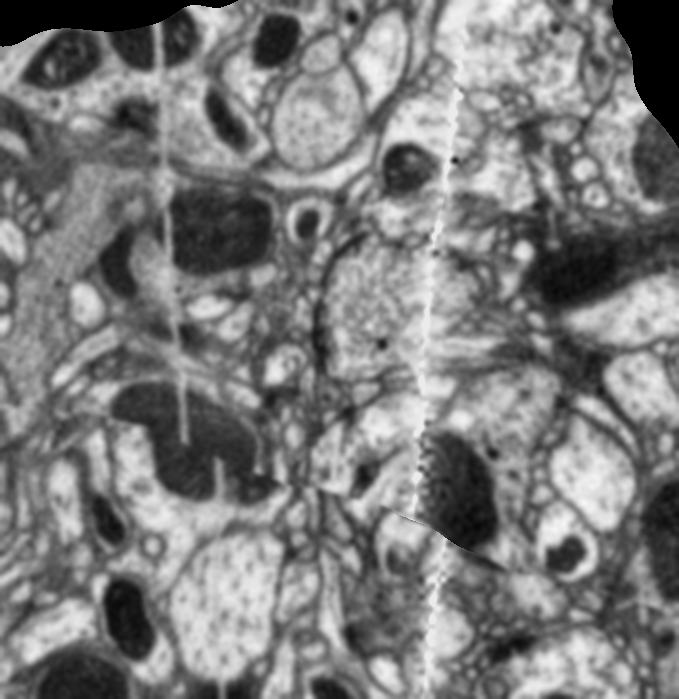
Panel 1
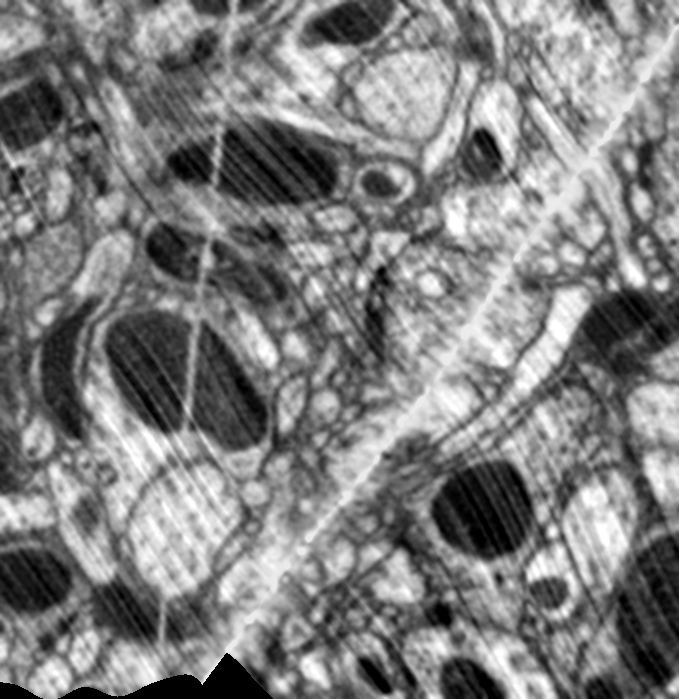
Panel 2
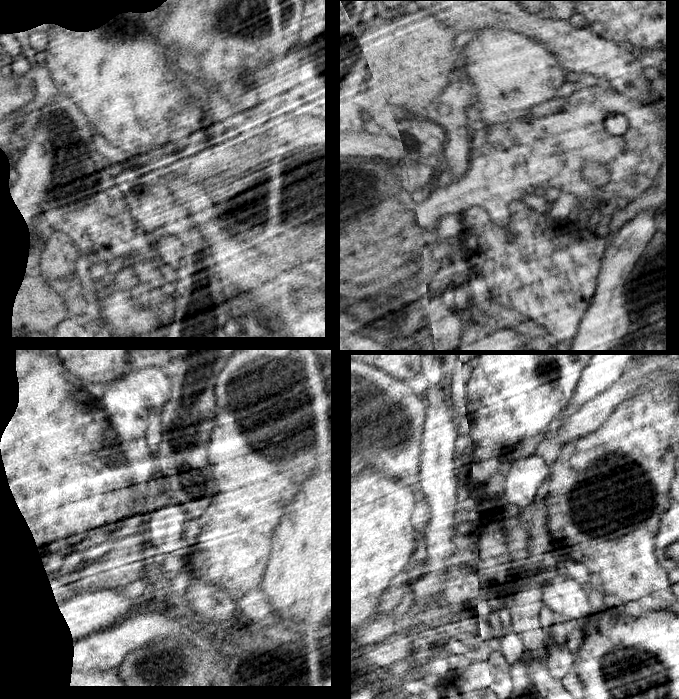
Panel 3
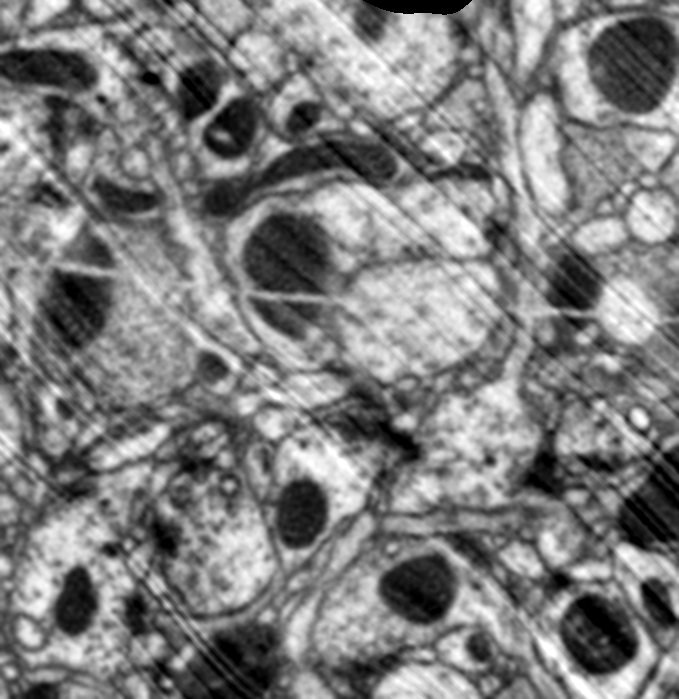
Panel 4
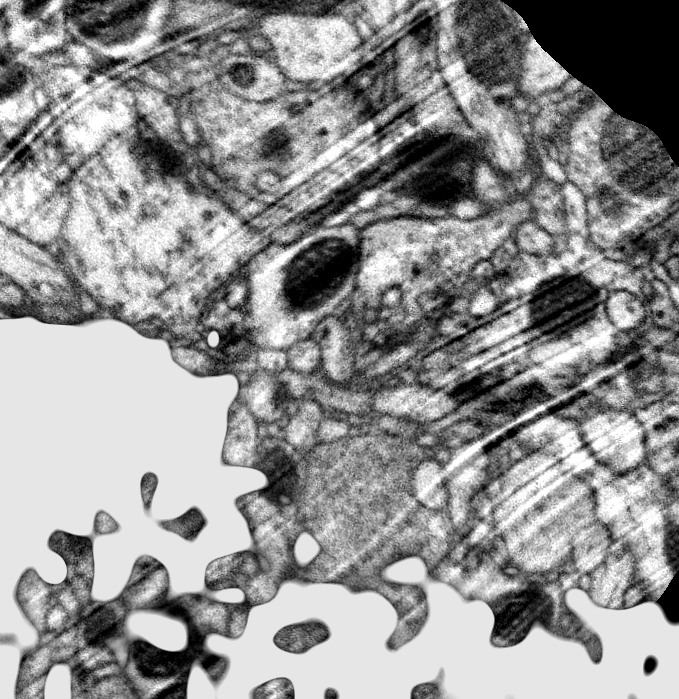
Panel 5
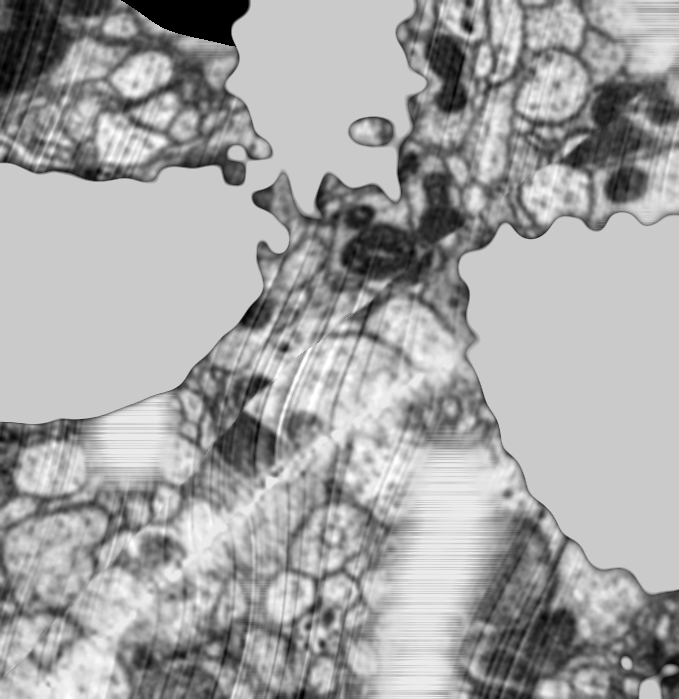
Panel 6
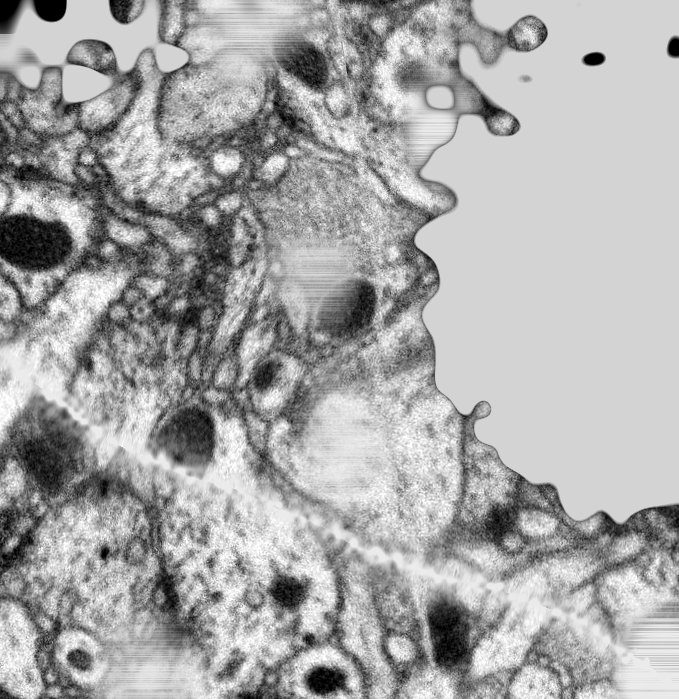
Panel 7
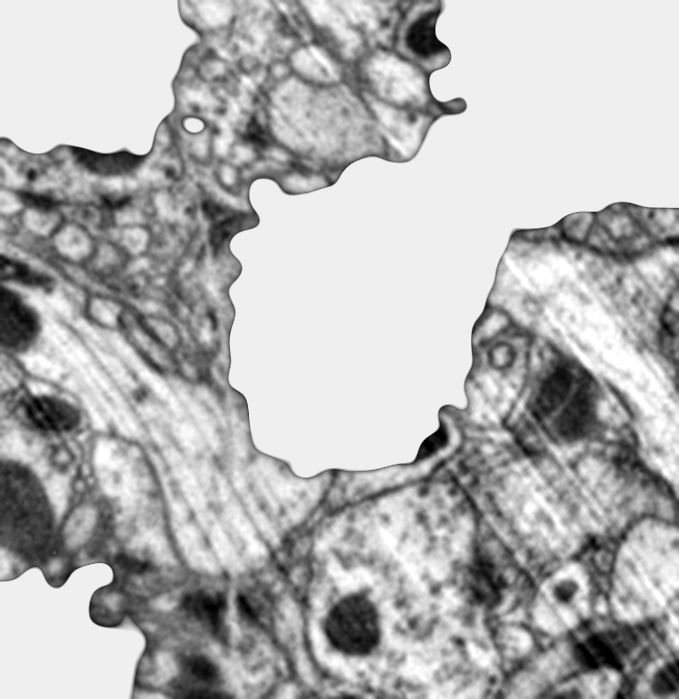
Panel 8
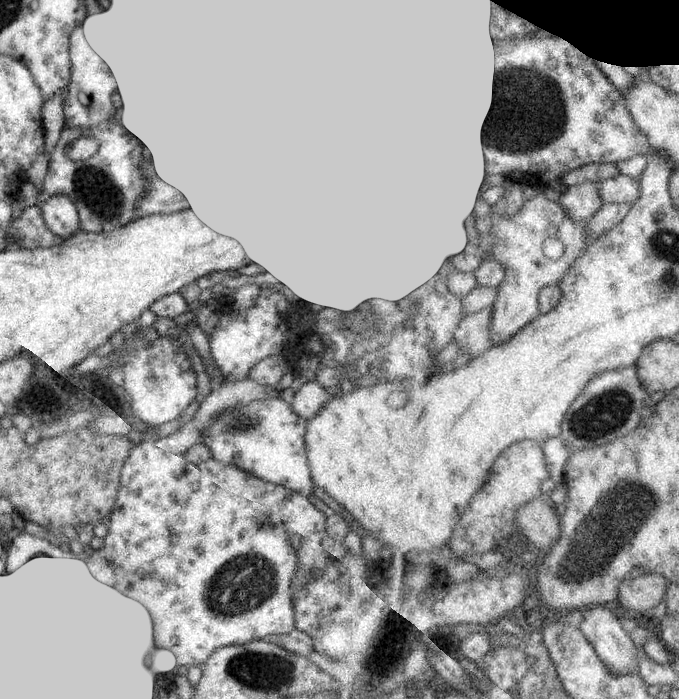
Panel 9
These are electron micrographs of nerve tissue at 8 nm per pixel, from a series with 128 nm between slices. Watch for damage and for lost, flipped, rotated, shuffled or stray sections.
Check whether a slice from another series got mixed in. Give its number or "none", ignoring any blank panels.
6

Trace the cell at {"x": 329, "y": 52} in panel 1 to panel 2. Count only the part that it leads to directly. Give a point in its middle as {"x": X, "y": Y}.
{"x": 421, "y": 30}

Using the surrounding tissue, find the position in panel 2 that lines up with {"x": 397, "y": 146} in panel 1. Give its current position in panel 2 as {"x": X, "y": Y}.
{"x": 480, "y": 140}

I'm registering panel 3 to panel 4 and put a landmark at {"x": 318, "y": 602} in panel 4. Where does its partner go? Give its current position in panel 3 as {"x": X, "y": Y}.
{"x": 614, "y": 398}

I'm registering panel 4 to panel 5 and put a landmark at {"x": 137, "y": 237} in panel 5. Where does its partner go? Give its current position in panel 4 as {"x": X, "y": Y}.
{"x": 482, "y": 457}

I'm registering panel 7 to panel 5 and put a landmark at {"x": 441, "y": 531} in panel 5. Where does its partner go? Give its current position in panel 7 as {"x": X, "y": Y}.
{"x": 296, "y": 158}

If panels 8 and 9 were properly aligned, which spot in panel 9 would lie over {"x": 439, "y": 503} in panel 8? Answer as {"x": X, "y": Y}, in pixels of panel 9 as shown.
{"x": 160, "y": 462}

